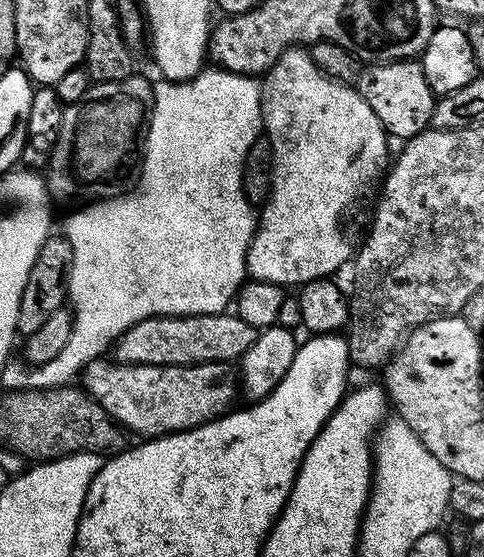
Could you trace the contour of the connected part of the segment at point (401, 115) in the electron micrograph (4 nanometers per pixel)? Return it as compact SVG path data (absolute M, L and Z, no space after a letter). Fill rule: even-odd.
M421 61L375 62L363 65L358 71L356 89L364 104L368 104L372 112L376 112L376 120L380 120L391 139L407 140L430 126L436 95L424 76Z

